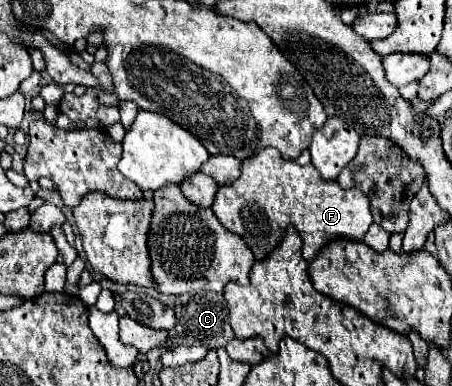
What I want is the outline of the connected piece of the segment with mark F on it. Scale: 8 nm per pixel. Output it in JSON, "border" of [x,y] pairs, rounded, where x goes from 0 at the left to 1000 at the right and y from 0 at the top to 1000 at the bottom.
{"border":[[[584,383],[558,409],[544,409],[531,456],[482,487],[469,544],[509,601],[544,622],[566,674],[615,637],[637,580],[650,580],[668,611],[668,663],[681,679],[695,674],[726,622],[757,611],[801,622],[823,580],[819,518],[801,492],[761,492],[743,466],[717,466],[690,425],[664,430],[650,415],[624,415],[611,383]]]}

